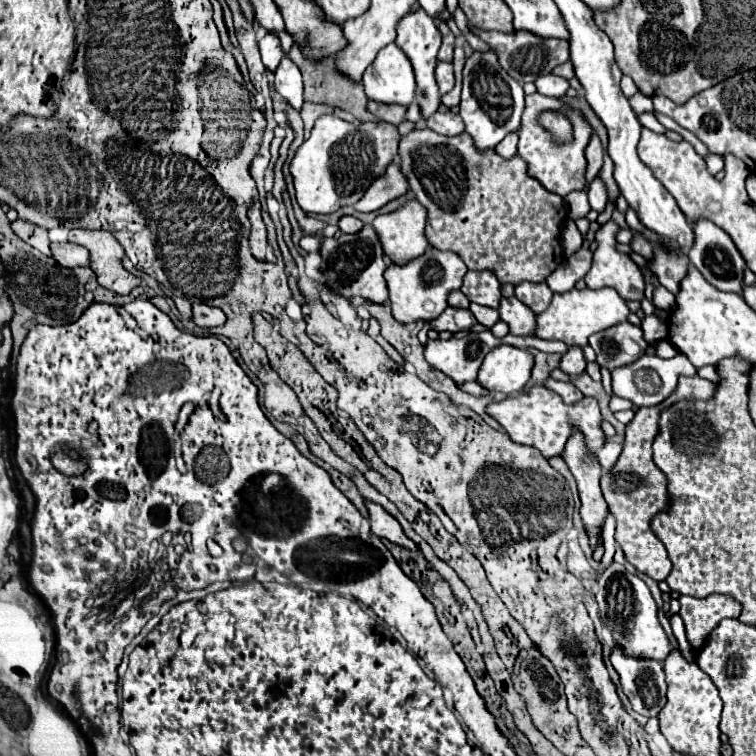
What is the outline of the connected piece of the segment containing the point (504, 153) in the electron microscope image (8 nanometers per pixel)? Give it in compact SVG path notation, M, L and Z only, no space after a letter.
M509 133L509 135L495 147L495 151L497 151L501 157L505 157L505 159L513 157L513 155L517 153L517 133Z

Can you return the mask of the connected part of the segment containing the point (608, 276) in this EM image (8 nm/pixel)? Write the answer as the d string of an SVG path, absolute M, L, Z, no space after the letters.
M607 221L597 233L595 233L595 241L597 241L597 249L593 253L593 265L589 269L589 273L585 275L585 283L591 289L599 289L599 287L613 287L617 289L617 293L625 299L625 301L641 301L643 299L643 291L645 291L645 277L641 273L641 269L635 265L635 261L627 255L617 251L617 237L615 233L619 231L615 221Z

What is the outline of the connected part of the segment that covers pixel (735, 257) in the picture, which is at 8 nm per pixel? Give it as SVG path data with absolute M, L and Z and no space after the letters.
M707 219L697 221L693 231L695 231L695 245L689 251L689 261L717 289L731 291L731 293L741 293L743 291L743 271L745 271L747 265L745 265L745 259L741 257L741 253L737 251L735 243L731 241L731 237L723 229L719 229L713 221L707 221Z

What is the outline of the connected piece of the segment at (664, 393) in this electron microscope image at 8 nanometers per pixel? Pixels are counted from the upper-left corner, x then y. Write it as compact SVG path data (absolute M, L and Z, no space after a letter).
M677 353L671 359L661 359L657 355L643 355L635 363L625 365L621 369L615 369L611 373L611 377L613 377L613 393L617 397L629 399L637 407L655 407L675 391L677 381L679 381L681 375L697 375L697 369L693 367L693 371L691 371L691 363L681 353Z

